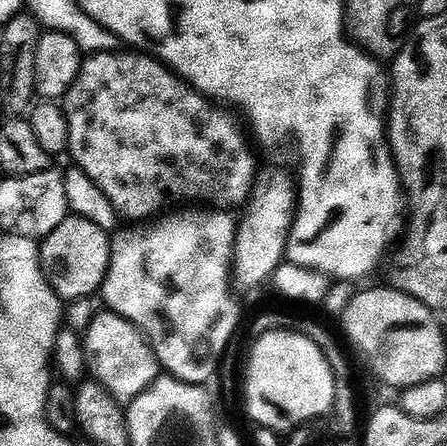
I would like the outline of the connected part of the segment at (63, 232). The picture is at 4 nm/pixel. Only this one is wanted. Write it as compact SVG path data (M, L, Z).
M70 215L40 245L40 265L56 296L71 303L101 292L112 258L113 238L90 219Z

